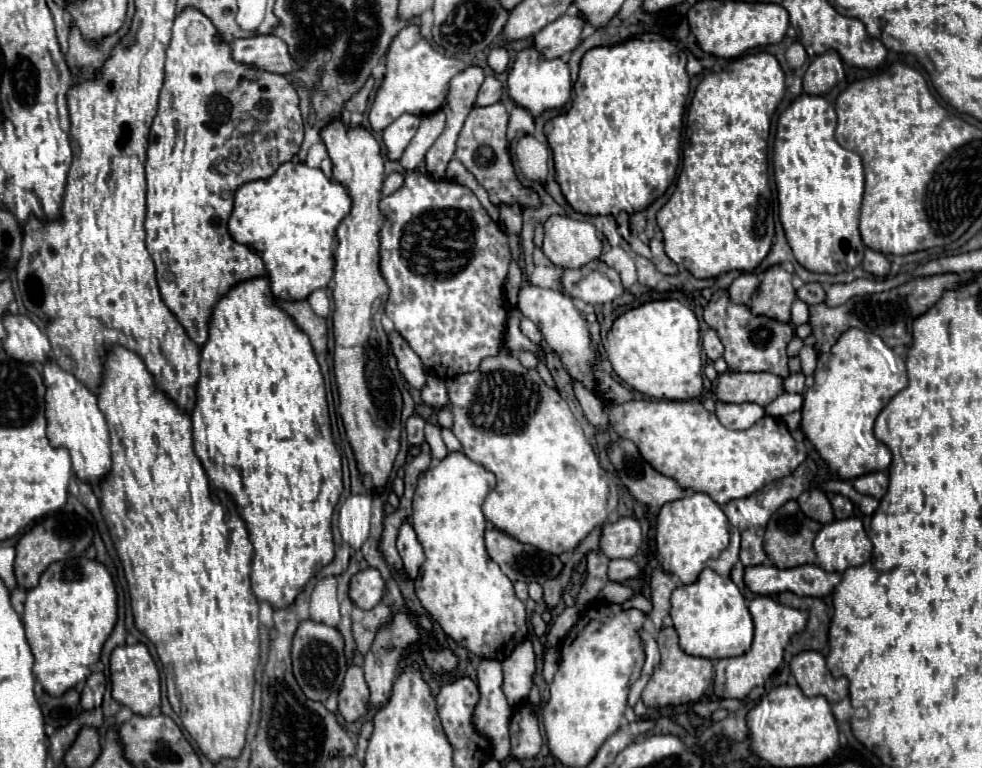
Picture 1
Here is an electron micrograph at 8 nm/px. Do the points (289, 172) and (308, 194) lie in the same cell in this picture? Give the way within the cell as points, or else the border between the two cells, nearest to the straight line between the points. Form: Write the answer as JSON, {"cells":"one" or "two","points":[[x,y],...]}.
{"cells":"one","points":[[301,179],[308,185]]}

